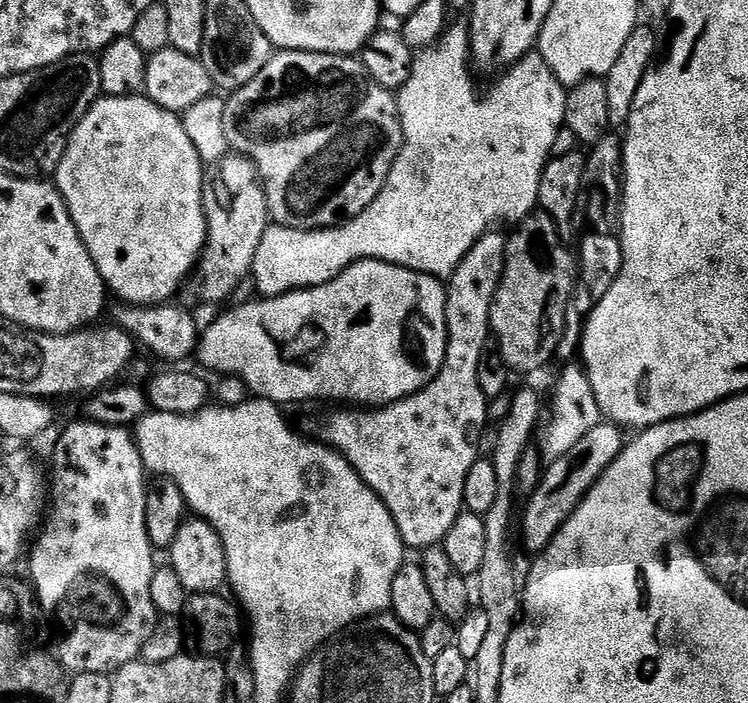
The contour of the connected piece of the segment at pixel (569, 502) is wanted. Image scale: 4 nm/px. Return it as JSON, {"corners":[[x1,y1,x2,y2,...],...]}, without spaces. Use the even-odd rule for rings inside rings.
{"corners":[[601,422,590,430,590,434,586,434,586,438,581,438,572,449,566,450,562,458,551,461,543,469,540,485,527,497,528,505,524,508,524,525,520,528,520,536,524,539,526,551,539,554,552,545,552,539,560,527,572,517,585,494,618,458,625,443,626,436,619,424]]}

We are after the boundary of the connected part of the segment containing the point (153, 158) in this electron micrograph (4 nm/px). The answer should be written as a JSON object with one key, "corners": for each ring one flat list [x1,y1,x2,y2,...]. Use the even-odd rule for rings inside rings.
{"corners":[[130,38,115,40,110,47,99,53,98,59,102,70,102,86,100,87,100,99,84,115,78,127,73,130,72,137,68,139,68,145,64,151,62,162,54,173,54,187,63,196,70,218,90,254,94,258,94,266,98,266,98,274,102,274,105,289,112,292,128,306,150,308,158,304,167,304,173,299,176,291,185,287,186,281,193,275,194,269,200,263,200,256,204,253,204,244,208,240,208,223,204,213,204,186,206,183,206,166,200,161,198,150,194,150,194,142,190,142,184,129,183,119,177,113,167,112,162,106,158,106,147,95,141,94,146,86,146,70,148,69,149,53,143,52]]}

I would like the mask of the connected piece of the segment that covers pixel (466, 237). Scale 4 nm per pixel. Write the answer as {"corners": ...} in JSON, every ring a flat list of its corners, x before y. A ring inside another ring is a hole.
{"corners":[[454,24,445,31,437,44,423,49,413,59,410,78,406,82,406,86,398,89,396,108,400,112,400,124,404,127,404,145,400,148,394,166,390,166,390,174,386,178,378,198,374,198,374,202,370,202,370,206,366,206,366,210,362,210,362,214,358,214,344,224,337,224,334,228,315,228,312,232,307,232,301,228,287,228,277,223,269,226,262,234,262,242,258,242,258,254,254,254,254,262,250,273,251,279,253,281,256,279,256,288,260,291,259,295,261,297,281,296,287,292,295,292,297,288,322,286,326,282,338,278,338,274,342,274,351,264,356,264,360,260,381,260,387,264,397,264,399,268,409,268,427,276,448,278,451,277,453,270,460,265,462,258,466,258,466,254,470,254,474,242,481,240,488,231,495,229,497,226,504,226,500,224,506,223,507,220,519,222,525,216,532,215,537,207,538,182,542,182,542,170,548,164,551,157,551,147,554,146,560,129,564,127,566,98,568,97,565,85,558,82,554,70,550,70,550,66,546,66,546,62,541,56,529,54,507,69,495,81,497,84,485,96,480,96,479,90,476,89,477,77,474,75,474,65,472,63,472,37,465,25,463,28,460,24]]}

